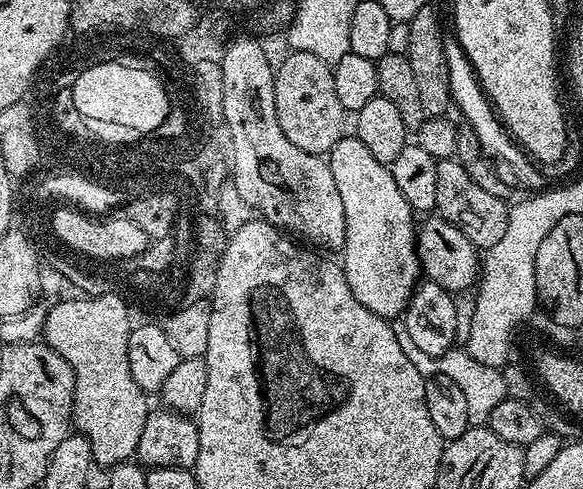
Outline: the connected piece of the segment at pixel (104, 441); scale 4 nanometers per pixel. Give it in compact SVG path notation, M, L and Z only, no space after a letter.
M105 293L91 297L64 299L56 303L48 311L44 319L43 342L60 354L70 369L73 370L73 405L72 420L75 430L90 441L92 462L97 468L107 469L118 463L127 463L136 454L138 437L142 437L142 425L146 425L150 404L149 396L134 381L130 374L130 359L126 357L126 345L130 341L130 333L134 319L128 316L128 307L120 295Z

